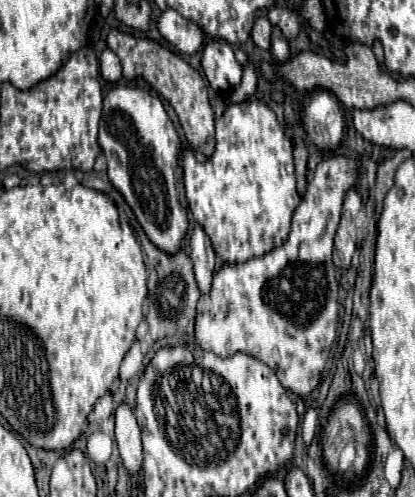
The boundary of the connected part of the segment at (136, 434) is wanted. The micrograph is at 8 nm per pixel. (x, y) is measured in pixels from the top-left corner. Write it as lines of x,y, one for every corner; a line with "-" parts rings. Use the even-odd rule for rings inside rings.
120,405
116,409
116,443
124,467
132,475
138,475
142,469
142,443
136,417
128,405

